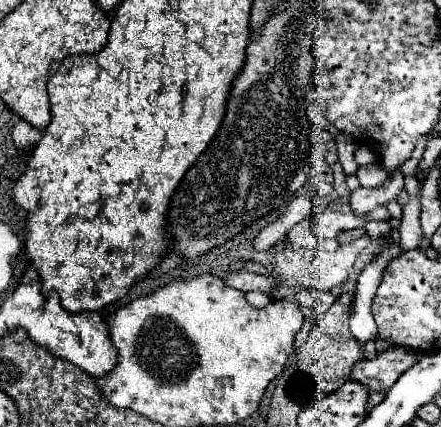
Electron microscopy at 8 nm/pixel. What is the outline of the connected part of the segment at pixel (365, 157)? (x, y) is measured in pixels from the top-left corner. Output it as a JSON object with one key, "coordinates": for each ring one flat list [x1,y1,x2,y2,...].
{"coordinates":[[361,147,361,149,357,149,357,151,355,151,355,161,357,161,357,165,359,165,359,167,365,167,365,165,375,163,375,161,377,161,377,157,375,157,375,153,373,153,371,149]]}

